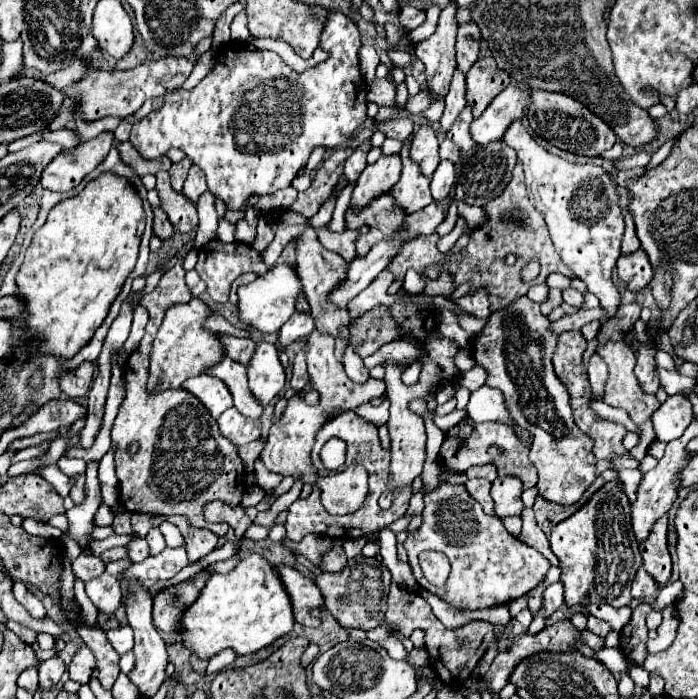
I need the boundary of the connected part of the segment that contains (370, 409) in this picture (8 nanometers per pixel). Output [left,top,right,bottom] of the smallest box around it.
[355,395,389,426]

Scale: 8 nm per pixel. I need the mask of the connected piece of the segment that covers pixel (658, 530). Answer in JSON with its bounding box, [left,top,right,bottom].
[639,514,673,586]

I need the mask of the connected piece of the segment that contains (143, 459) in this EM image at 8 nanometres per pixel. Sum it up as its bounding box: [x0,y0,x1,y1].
[111,260,245,536]

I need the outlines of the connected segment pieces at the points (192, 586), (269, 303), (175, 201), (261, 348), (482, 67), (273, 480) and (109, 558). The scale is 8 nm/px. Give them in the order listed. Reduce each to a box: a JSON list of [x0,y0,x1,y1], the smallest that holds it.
[[153,568,213,636],[239,264,301,332],[157,172,199,234],[247,342,285,406],[465,56,511,118],[254,458,284,491],[100,546,128,565]]

